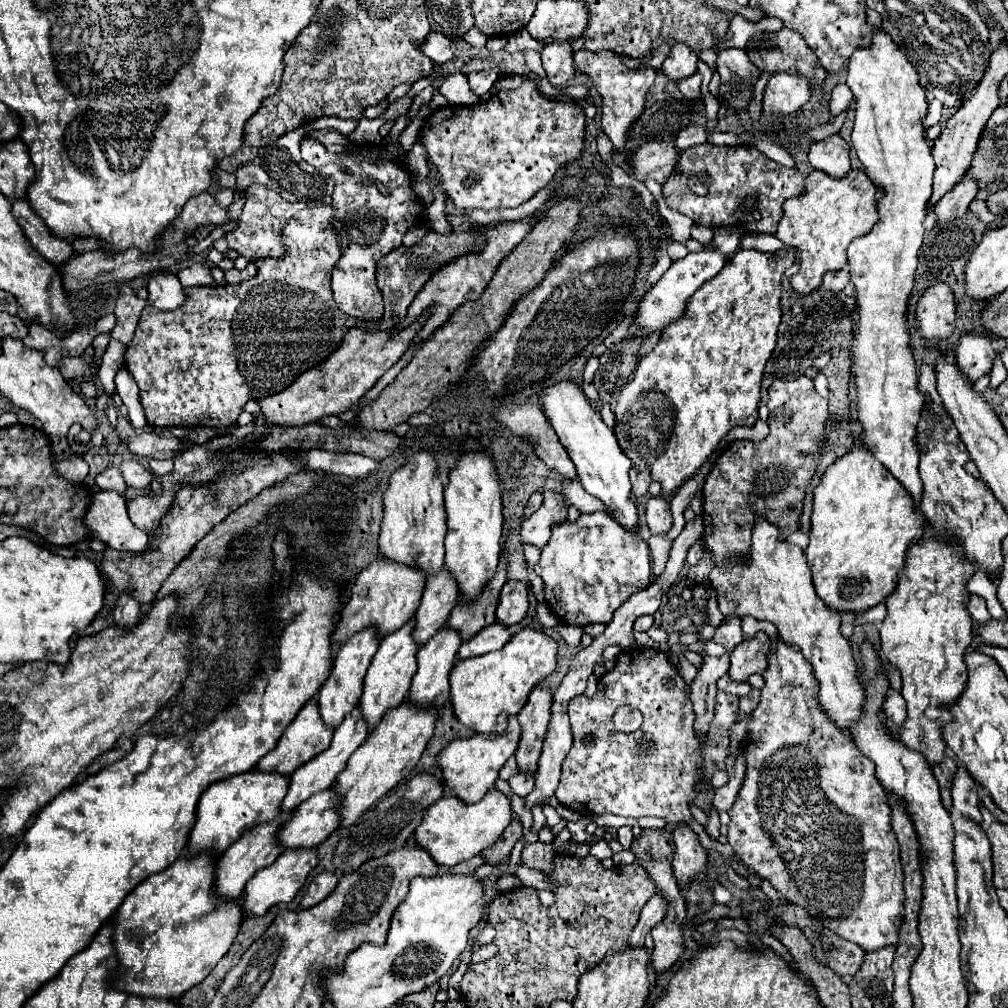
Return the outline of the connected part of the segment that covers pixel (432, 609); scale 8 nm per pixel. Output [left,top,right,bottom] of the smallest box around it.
[414,566,458,646]

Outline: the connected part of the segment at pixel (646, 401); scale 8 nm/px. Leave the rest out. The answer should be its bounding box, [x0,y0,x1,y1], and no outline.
[614,250,794,494]

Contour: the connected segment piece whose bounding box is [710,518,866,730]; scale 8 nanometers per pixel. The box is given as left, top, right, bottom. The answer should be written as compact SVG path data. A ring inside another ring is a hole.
M764 518L756 522L752 534L752 554L748 564L732 564L728 568L714 568L710 582L718 590L718 606L724 616L754 616L776 626L780 638L788 646L798 646L804 658L812 664L818 680L818 696L822 712L840 730L852 730L860 720L866 700L862 682L858 680L856 660L852 656L850 640L840 634L840 614L830 610L814 592L806 556L794 544L778 540L776 528Z

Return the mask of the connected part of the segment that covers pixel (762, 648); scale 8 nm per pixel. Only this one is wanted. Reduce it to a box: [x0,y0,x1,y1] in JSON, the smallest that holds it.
[730,632,770,682]

